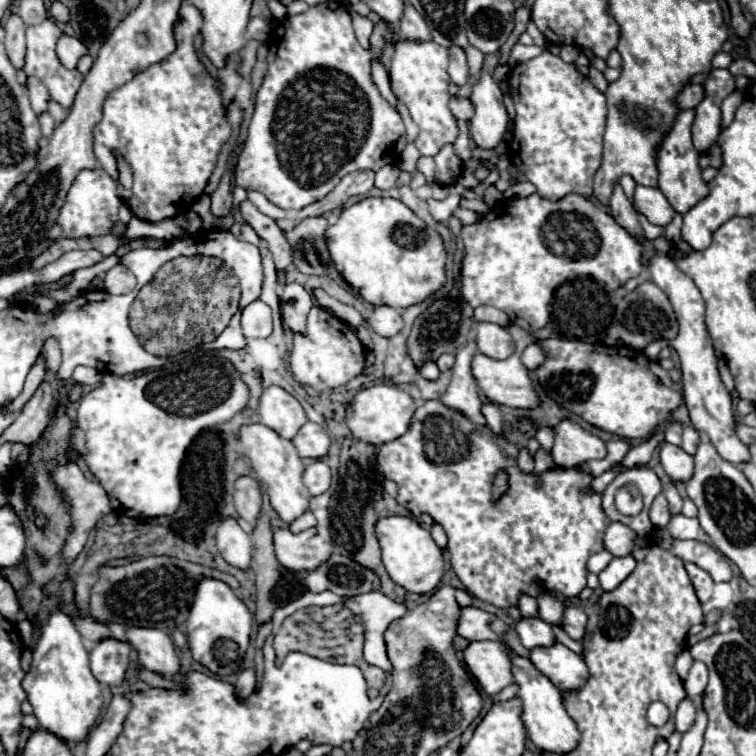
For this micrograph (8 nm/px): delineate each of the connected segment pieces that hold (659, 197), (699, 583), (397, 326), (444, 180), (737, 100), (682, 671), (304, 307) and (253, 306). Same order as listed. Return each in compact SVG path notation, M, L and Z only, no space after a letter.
M637 186L635 188L635 206L651 224L667 226L675 214L669 200L663 196L659 188L649 186Z
M685 562L685 570L695 586L695 592L697 592L697 598L701 602L707 602L711 598L711 588L713 588L713 578L703 570L699 568L697 564L691 564L691 562Z
M377 306L371 314L371 318L367 318L367 324L371 324L371 328L379 334L379 336L395 336L401 328L403 328L403 320L399 310L391 308L391 306Z
M453 144L443 146L443 150L435 156L435 182L437 184L453 184L459 180L463 172L463 160L455 154Z
M735 90L733 94L729 94L723 104L721 104L721 130L725 130L731 122L733 122L733 116L735 116L735 110L737 106L745 100L745 92L743 90Z
M683 650L683 652L677 656L677 666L675 666L677 674L679 674L683 680L685 680L685 676L687 676L687 672L689 672L691 664L693 664L693 658L689 656L689 652L687 652L687 650Z
M297 282L285 284L283 306L281 306L281 316L285 326L289 326L293 332L305 332L305 320L311 308L313 308L313 298L301 284Z
M255 300L245 306L241 316L241 330L245 338L267 338L273 330L271 308L261 300Z

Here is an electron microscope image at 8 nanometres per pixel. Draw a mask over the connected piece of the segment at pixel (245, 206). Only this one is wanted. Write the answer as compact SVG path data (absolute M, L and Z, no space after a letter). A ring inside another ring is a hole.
M249 200L241 202L241 216L257 232L257 236L267 244L267 248L271 250L271 254L275 258L277 268L285 270L293 262L293 254L291 254L289 242L285 240L283 230L277 226L277 222L271 220L269 216L261 214Z

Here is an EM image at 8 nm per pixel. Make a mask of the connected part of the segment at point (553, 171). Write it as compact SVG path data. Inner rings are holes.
M551 52L517 64L507 80L515 100L515 150L509 158L517 168L517 180L535 184L537 194L553 202L567 194L589 198L593 194L593 176L601 166L607 120L605 94L575 64L563 62Z

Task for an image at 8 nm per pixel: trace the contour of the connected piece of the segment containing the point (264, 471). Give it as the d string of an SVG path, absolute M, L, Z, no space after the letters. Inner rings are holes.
M245 424L239 434L239 444L243 454L249 458L253 478L261 484L261 488L269 494L271 506L275 512L285 520L293 522L309 508L309 492L305 484L301 482L301 472L305 470L303 460L297 456L297 450L293 448L293 442L287 438L281 438L275 430L263 426L263 424Z

